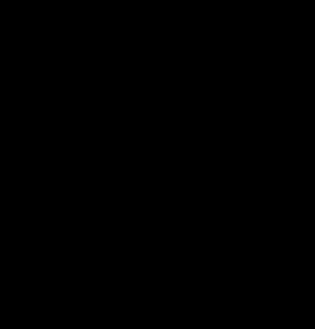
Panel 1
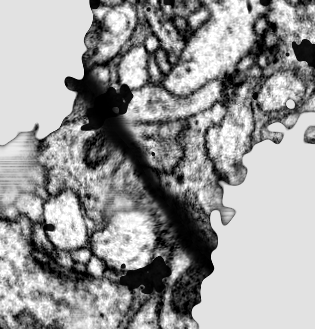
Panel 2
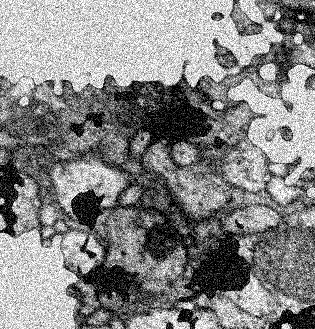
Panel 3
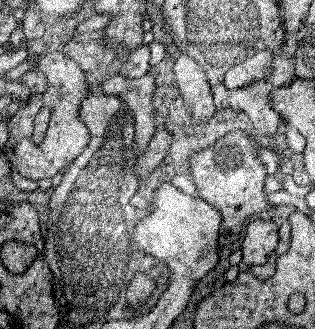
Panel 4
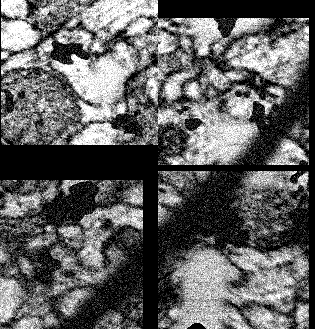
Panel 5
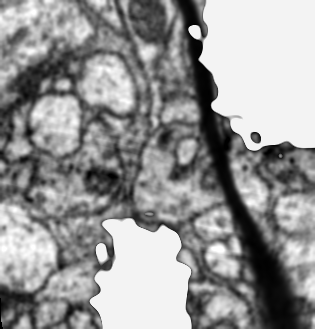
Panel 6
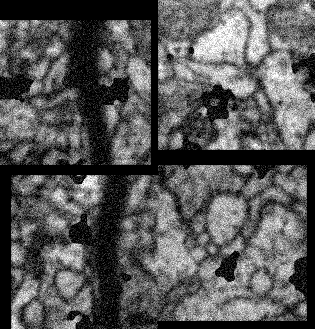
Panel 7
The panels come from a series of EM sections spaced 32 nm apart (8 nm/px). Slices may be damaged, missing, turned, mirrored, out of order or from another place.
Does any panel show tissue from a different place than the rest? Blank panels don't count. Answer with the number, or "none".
none

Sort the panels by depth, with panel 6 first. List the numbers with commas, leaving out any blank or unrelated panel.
6, 2, 3, 7, 5, 4

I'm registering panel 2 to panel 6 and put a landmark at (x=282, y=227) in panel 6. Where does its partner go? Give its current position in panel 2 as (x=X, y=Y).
(x=268, y=78)

